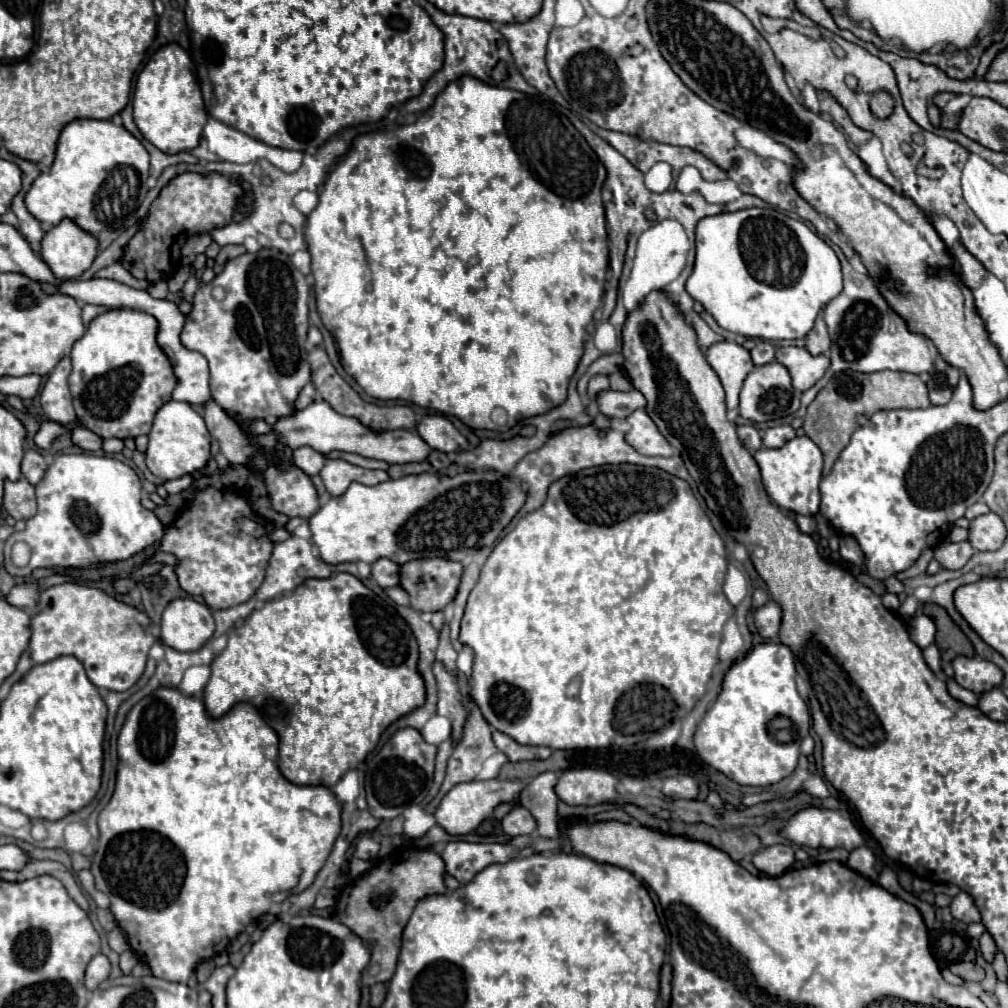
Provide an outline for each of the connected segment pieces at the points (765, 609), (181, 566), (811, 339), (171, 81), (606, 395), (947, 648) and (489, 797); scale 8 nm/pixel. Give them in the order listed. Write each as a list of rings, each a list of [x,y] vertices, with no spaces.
[[[769,600],[755,612],[755,626],[761,638],[777,638],[781,624],[781,606],[775,600]]]
[[[207,486],[195,492],[193,502],[179,514],[175,522],[165,526],[159,550],[169,552],[177,558],[175,574],[177,574],[179,586],[187,594],[201,596],[211,610],[225,610],[225,608],[233,608],[247,602],[263,584],[265,570],[269,566],[269,558],[275,546],[273,540],[269,538],[269,532],[271,532],[269,522],[253,512],[245,496],[227,494],[213,486]]]
[[[819,316],[817,322],[815,322],[815,326],[813,326],[813,330],[807,334],[807,344],[805,344],[805,348],[807,348],[813,356],[817,356],[817,354],[825,354],[825,352],[829,350],[829,346],[831,346],[831,340],[829,340],[827,324],[825,324],[825,320]]]
[[[171,42],[161,46],[139,72],[133,94],[133,118],[141,134],[163,152],[191,150],[199,144],[207,112],[197,68],[179,44]]]
[[[603,390],[597,394],[597,408],[607,420],[623,420],[637,408],[643,408],[643,394],[629,392],[613,392]]]
[[[925,604],[923,610],[921,610],[921,614],[929,616],[935,622],[935,626],[937,626],[935,642],[937,642],[937,648],[941,650],[941,658],[945,662],[951,662],[955,656],[973,656],[971,642],[951,622],[951,618],[947,616],[947,612],[941,606],[937,606],[937,604]]]
[[[485,780],[485,782],[457,784],[445,794],[445,798],[439,804],[435,812],[437,824],[445,828],[449,834],[467,834],[475,830],[485,818],[489,818],[499,804],[507,804],[515,800],[523,788],[525,788],[525,782],[521,780]]]

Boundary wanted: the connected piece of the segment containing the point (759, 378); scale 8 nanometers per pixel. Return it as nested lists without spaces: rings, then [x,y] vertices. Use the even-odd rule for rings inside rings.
[[[769,362],[763,366],[755,366],[755,370],[745,378],[741,394],[739,394],[739,414],[753,422],[767,422],[777,420],[789,414],[795,414],[799,408],[801,392],[791,386],[789,372],[779,362]]]

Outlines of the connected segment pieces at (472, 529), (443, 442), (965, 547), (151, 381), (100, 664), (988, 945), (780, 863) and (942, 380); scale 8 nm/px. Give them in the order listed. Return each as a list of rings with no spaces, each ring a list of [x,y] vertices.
[[[471,470],[455,476],[423,472],[387,480],[377,486],[351,484],[343,496],[331,498],[309,518],[319,556],[327,564],[369,562],[389,558],[395,564],[421,558],[461,562],[461,552],[493,546],[501,530],[525,504],[525,486],[495,470]]]
[[[429,414],[423,416],[417,424],[417,434],[433,448],[433,450],[441,450],[441,452],[455,452],[459,450],[467,450],[467,440],[465,436],[459,434],[459,430],[441,414]]]
[[[945,540],[935,546],[935,558],[943,564],[943,568],[951,568],[951,570],[963,568],[973,554],[975,554],[975,548],[971,546],[969,540],[963,540],[963,542]]]
[[[129,308],[107,310],[91,320],[83,338],[79,338],[71,350],[73,372],[69,376],[69,388],[79,424],[83,424],[101,438],[125,440],[151,432],[151,422],[155,412],[165,402],[171,400],[171,392],[177,384],[173,366],[155,340],[157,332],[159,332],[159,322],[153,316]]]
[[[63,582],[43,590],[39,608],[41,614],[31,618],[33,634],[29,644],[35,664],[63,654],[75,656],[97,688],[115,692],[129,690],[141,678],[149,648],[157,642],[155,632],[151,632],[153,620],[143,610],[109,596],[105,590],[75,582]]]
[[[987,932],[981,936],[979,944],[981,944],[981,954],[983,954],[983,958],[985,958],[987,962],[993,962],[995,952],[997,952],[997,946],[995,946],[995,942],[991,940],[991,936],[989,936]]]
[[[789,844],[767,846],[753,854],[755,868],[767,876],[781,876],[785,870],[793,866],[793,862],[795,862],[795,856]]]
[[[941,356],[935,360],[935,372],[931,374],[931,378],[927,380],[927,388],[929,388],[929,400],[931,404],[939,406],[939,404],[947,404],[951,400],[951,394],[957,386],[961,372],[959,368],[951,366],[949,362],[945,362]]]

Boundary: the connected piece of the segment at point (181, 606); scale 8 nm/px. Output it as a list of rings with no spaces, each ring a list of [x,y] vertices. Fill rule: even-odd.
[[[193,598],[171,600],[163,610],[159,640],[173,650],[195,652],[213,636],[213,632],[215,622],[211,610]]]

